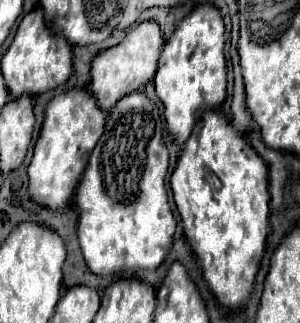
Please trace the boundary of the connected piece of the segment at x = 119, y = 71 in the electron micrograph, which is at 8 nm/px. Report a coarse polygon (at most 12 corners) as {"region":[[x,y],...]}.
{"region":[[144,21],[92,61],[90,91],[104,111],[142,89],[164,39]]}

